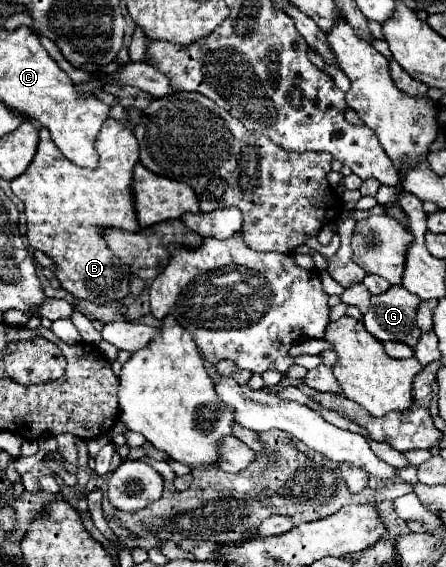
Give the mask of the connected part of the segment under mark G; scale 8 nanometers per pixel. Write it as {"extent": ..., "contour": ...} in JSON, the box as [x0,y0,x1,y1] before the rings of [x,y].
{"extent":[364,285,420,347],"contour":[[[394,285],[372,297],[370,309],[364,315],[364,327],[382,343],[400,339],[414,347],[420,337],[420,329],[414,325],[416,303],[420,303],[420,297],[408,293],[402,285]]]}

